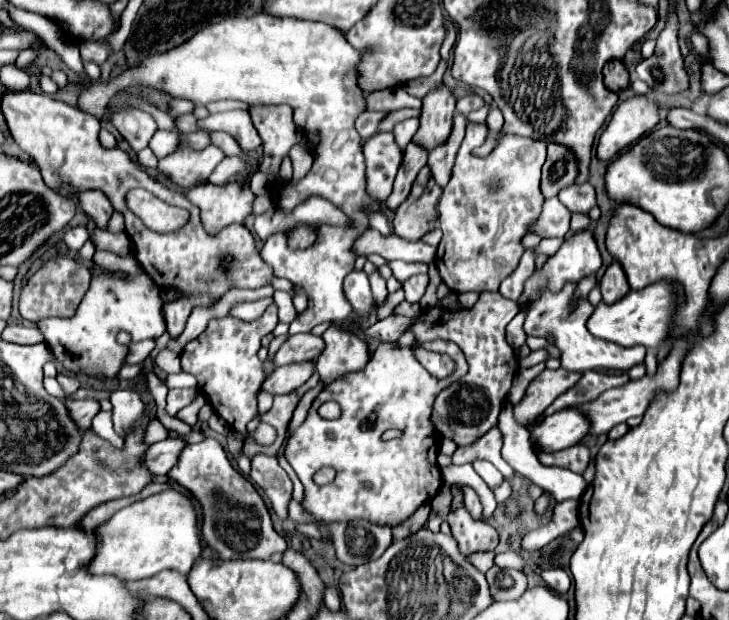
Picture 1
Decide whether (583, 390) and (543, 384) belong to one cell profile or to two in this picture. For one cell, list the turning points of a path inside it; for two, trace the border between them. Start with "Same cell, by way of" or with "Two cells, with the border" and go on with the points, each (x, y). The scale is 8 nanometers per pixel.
Two cells, with the border (543, 414), (562, 393), (568, 391), (569, 388), (573, 387), (573, 384), (577, 383), (577, 380), (580, 380), (581, 374)

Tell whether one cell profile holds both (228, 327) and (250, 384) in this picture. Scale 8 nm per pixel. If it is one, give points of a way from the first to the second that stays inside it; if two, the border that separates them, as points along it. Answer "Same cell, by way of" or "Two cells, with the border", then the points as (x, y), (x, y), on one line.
Same cell, by way of (238, 370), (254, 374)

